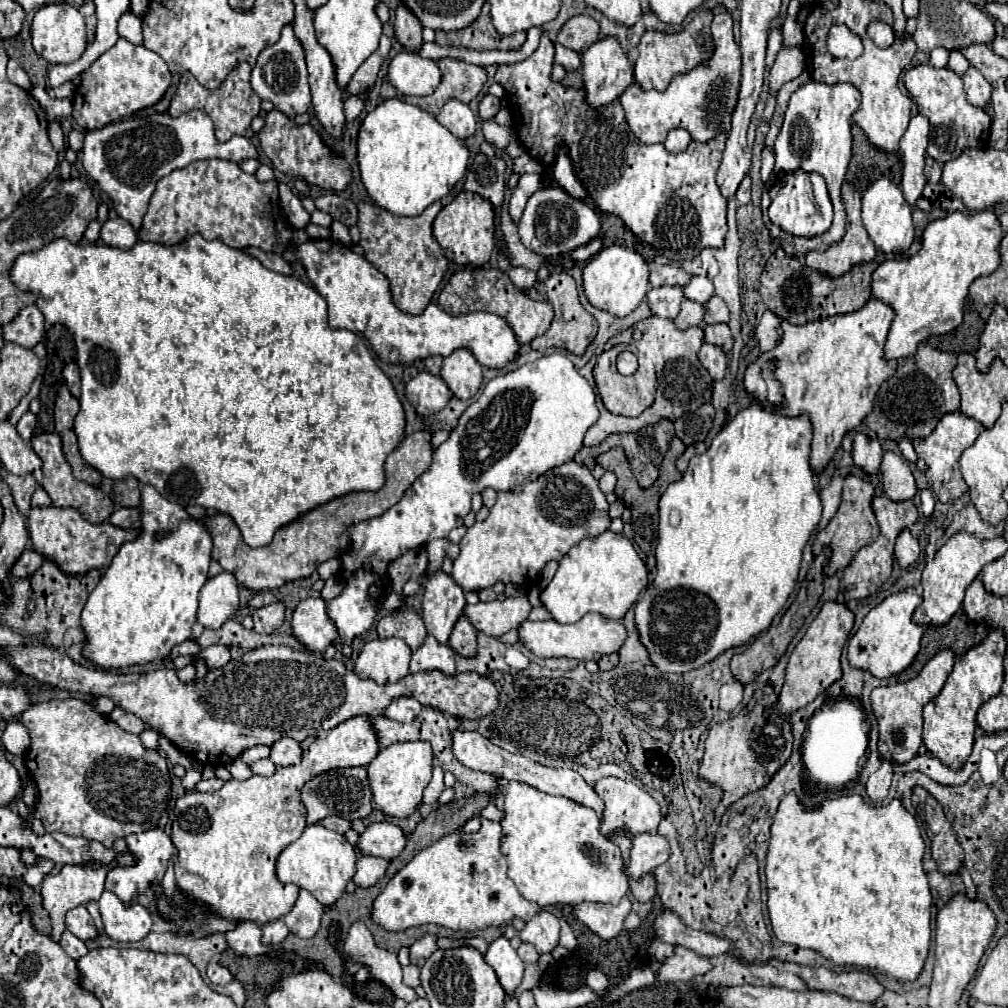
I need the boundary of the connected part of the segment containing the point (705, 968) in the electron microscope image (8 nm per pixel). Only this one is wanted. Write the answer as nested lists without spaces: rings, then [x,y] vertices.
[[[676,946],[674,956],[670,956],[670,958],[664,960],[664,964],[660,968],[658,980],[660,982],[672,982],[672,984],[676,984],[676,982],[692,980],[696,976],[704,976],[710,970],[712,970],[710,958],[698,956],[692,950]]]

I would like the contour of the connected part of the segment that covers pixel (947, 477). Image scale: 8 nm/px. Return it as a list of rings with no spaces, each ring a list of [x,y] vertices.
[[[956,410],[956,412],[946,414],[938,422],[938,426],[934,428],[934,432],[928,438],[914,438],[912,440],[918,458],[922,458],[926,462],[926,466],[928,466],[926,478],[932,484],[934,494],[936,494],[936,498],[940,502],[956,500],[956,498],[960,498],[968,490],[968,486],[966,486],[966,482],[964,482],[964,478],[962,478],[962,474],[958,470],[958,460],[960,460],[962,452],[976,442],[978,434],[982,430],[984,430],[984,426],[978,420],[974,420],[970,416],[964,416],[960,410]]]

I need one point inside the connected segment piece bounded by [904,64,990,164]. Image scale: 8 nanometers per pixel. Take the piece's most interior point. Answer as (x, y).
(939, 93)

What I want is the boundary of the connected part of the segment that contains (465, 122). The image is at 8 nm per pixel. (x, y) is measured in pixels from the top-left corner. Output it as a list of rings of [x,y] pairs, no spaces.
[[[448,100],[440,114],[436,116],[436,120],[446,126],[454,136],[458,136],[460,140],[468,138],[474,134],[476,130],[476,116],[474,112],[470,110],[468,104],[460,102],[460,100]]]

